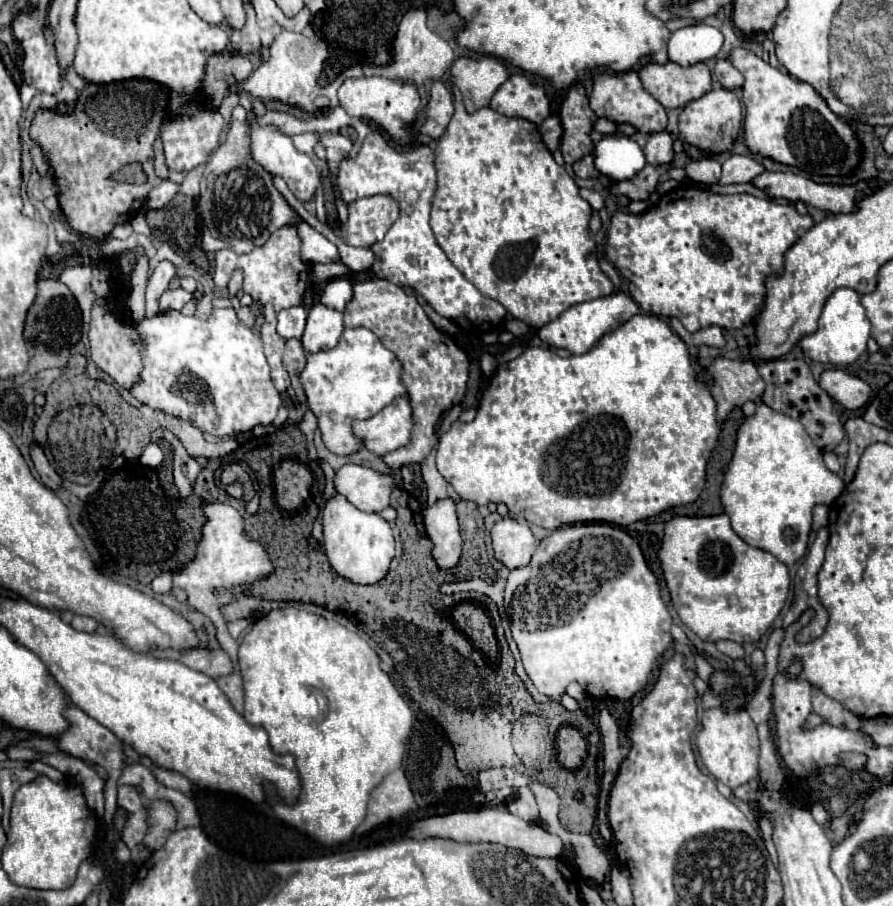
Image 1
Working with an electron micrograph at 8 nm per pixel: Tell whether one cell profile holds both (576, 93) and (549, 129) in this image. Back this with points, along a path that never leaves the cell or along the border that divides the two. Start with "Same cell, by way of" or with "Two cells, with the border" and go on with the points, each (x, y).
Two cells, with the border (558, 114), (563, 126), (561, 150)

